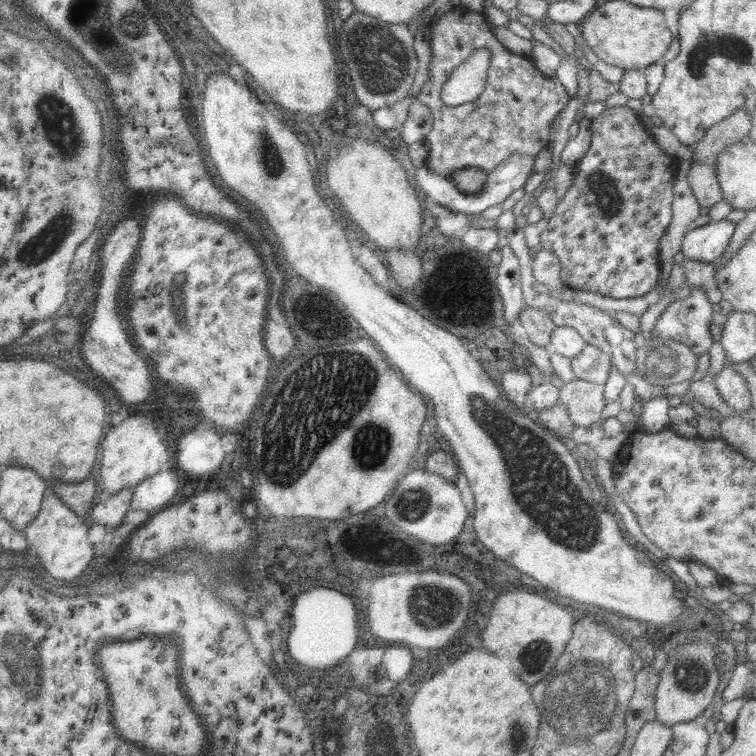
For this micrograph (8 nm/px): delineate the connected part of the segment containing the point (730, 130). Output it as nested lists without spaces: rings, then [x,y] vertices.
[[[736,109],[723,121],[710,125],[704,136],[694,145],[692,161],[694,163],[712,163],[716,155],[730,143],[748,137],[751,129],[751,114],[746,109]]]

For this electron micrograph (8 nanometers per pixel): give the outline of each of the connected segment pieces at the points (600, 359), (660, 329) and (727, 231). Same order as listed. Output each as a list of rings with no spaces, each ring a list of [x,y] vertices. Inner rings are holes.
[[[586,345],[576,358],[571,359],[571,368],[576,379],[603,386],[609,376],[610,368],[612,368],[611,358],[596,346]]]
[[[691,287],[689,296],[671,302],[657,318],[653,336],[682,343],[698,357],[707,353],[713,343],[709,332],[714,313],[712,305],[704,289]]]
[[[726,219],[692,229],[684,236],[681,253],[686,260],[714,264],[726,251],[734,231],[735,224]]]

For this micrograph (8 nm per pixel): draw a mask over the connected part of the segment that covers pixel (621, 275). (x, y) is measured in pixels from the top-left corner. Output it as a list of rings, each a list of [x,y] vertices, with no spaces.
[[[627,106],[606,107],[600,115],[591,120],[590,130],[591,143],[586,154],[575,165],[572,185],[568,188],[567,194],[558,201],[552,217],[547,221],[546,228],[542,230],[541,249],[552,252],[560,260],[562,266],[561,279],[566,287],[594,292],[594,294],[608,296],[608,298],[638,298],[638,296],[652,292],[659,280],[661,269],[658,260],[660,237],[662,237],[672,219],[673,180],[677,174],[679,160],[665,153],[662,142],[657,141],[651,131],[644,128],[638,113]]]

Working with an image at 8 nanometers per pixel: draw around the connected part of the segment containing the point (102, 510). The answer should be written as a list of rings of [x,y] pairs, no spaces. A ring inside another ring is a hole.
[[[124,489],[111,494],[106,502],[96,501],[90,514],[93,524],[120,526],[125,520],[126,512],[131,508],[132,495],[133,489]]]

